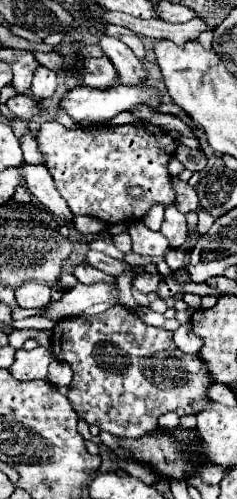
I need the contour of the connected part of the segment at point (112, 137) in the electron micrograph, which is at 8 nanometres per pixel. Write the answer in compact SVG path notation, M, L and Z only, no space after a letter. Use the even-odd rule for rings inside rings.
M43 122L37 132L37 144L47 158L47 168L59 194L67 200L75 216L93 216L109 226L129 226L139 222L151 206L169 206L175 202L175 190L167 166L179 142L155 124L145 122L145 128L139 124L127 124L65 130L57 122ZM131 186L143 190L141 198L129 196Z

